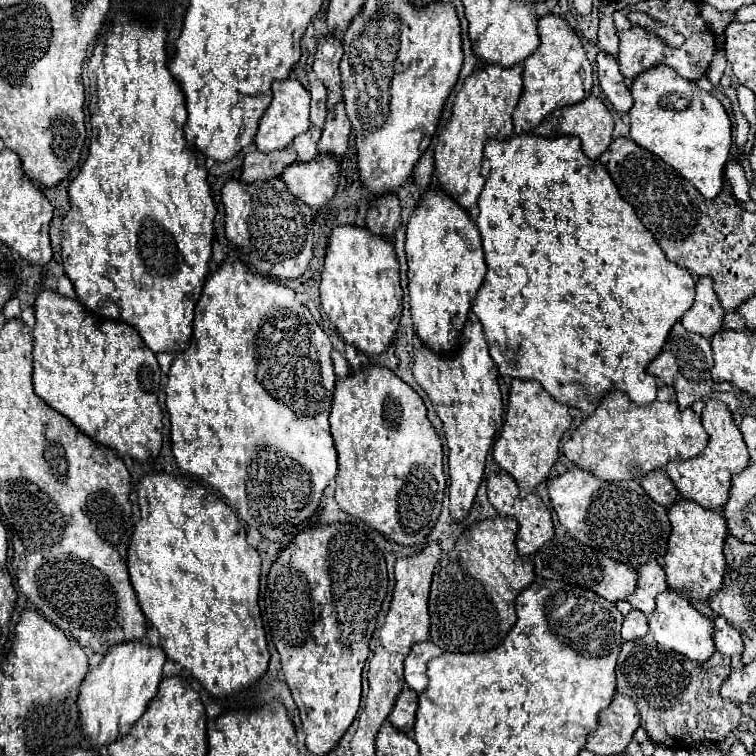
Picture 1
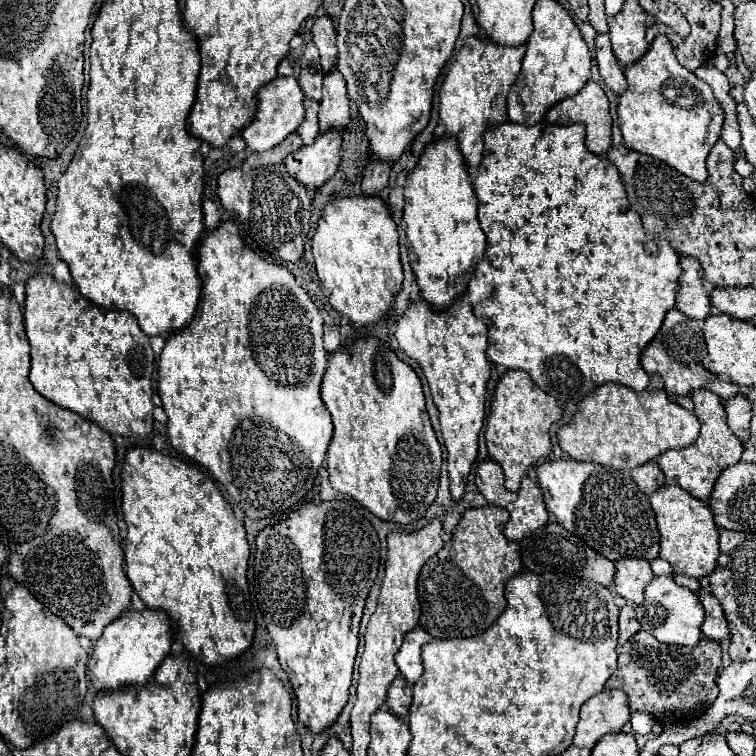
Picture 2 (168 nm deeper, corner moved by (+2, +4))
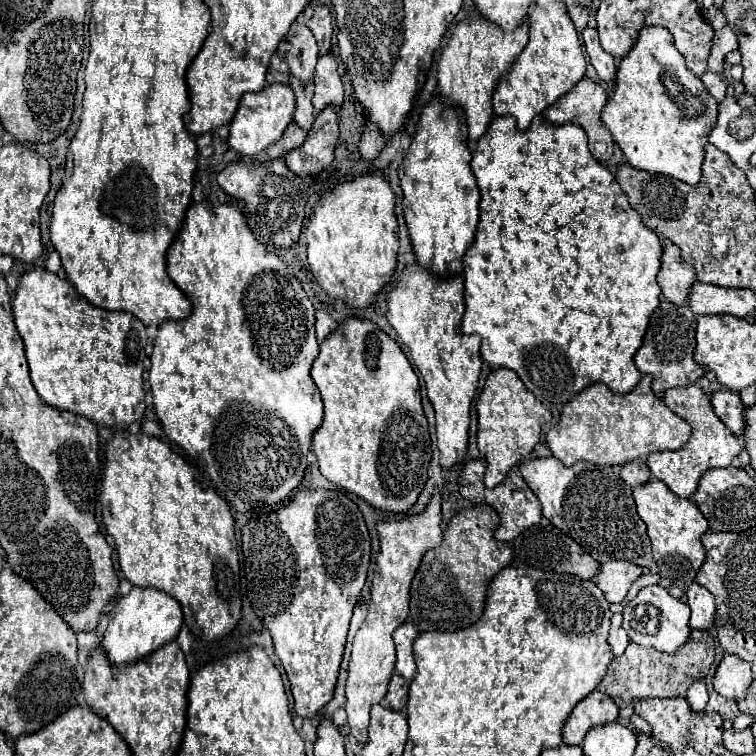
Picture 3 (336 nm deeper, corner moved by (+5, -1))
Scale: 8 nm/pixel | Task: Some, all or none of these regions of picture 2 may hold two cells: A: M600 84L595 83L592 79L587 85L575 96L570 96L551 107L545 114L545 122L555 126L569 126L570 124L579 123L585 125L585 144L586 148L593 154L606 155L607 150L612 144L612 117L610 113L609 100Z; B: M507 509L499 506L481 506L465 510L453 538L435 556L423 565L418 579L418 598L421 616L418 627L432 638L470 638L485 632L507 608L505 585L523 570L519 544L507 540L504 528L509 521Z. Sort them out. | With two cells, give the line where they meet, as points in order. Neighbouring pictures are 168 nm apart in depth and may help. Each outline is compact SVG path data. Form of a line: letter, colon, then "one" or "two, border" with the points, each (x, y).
A: one
B: one

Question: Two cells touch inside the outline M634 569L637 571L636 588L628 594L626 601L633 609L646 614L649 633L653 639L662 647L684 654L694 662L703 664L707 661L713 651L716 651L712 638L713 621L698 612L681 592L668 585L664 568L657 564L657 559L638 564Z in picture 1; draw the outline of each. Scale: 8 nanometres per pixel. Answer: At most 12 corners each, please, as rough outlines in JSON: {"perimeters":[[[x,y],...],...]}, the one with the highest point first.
{"perimeters":[[[657,559],[638,564],[636,588],[626,601],[649,615],[670,588]],[[671,587],[646,617],[657,644],[703,664],[713,621]]]}

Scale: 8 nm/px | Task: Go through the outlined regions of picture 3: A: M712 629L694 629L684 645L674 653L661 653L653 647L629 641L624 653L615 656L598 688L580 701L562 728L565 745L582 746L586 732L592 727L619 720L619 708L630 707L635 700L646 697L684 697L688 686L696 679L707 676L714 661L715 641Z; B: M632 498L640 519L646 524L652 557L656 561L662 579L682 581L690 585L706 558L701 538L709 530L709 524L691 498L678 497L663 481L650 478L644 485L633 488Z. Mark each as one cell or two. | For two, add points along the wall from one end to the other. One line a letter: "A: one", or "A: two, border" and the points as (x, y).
A: two, border (597, 690), (602, 691), (608, 696), (618, 708)
B: one

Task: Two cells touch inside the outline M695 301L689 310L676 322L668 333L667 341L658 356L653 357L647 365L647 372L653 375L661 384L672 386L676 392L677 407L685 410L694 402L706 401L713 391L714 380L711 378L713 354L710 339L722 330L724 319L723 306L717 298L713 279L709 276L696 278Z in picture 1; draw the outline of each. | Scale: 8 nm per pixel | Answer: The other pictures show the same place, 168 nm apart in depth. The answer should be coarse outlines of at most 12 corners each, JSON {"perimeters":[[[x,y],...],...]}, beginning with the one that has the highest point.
{"perimeters":[[[696,278],[695,301],[681,317],[689,332],[711,339],[726,311],[712,278]],[[676,322],[647,372],[677,407],[713,391],[710,339]]]}

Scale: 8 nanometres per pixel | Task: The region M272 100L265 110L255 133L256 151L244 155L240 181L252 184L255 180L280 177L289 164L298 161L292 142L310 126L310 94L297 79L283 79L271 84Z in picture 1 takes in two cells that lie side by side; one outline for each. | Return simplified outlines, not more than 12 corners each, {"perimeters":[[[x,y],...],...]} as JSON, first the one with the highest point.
{"perimeters":[[[297,79],[271,84],[256,151],[281,150],[310,126],[310,94]],[[293,145],[244,155],[240,181],[280,177],[298,155]]]}

